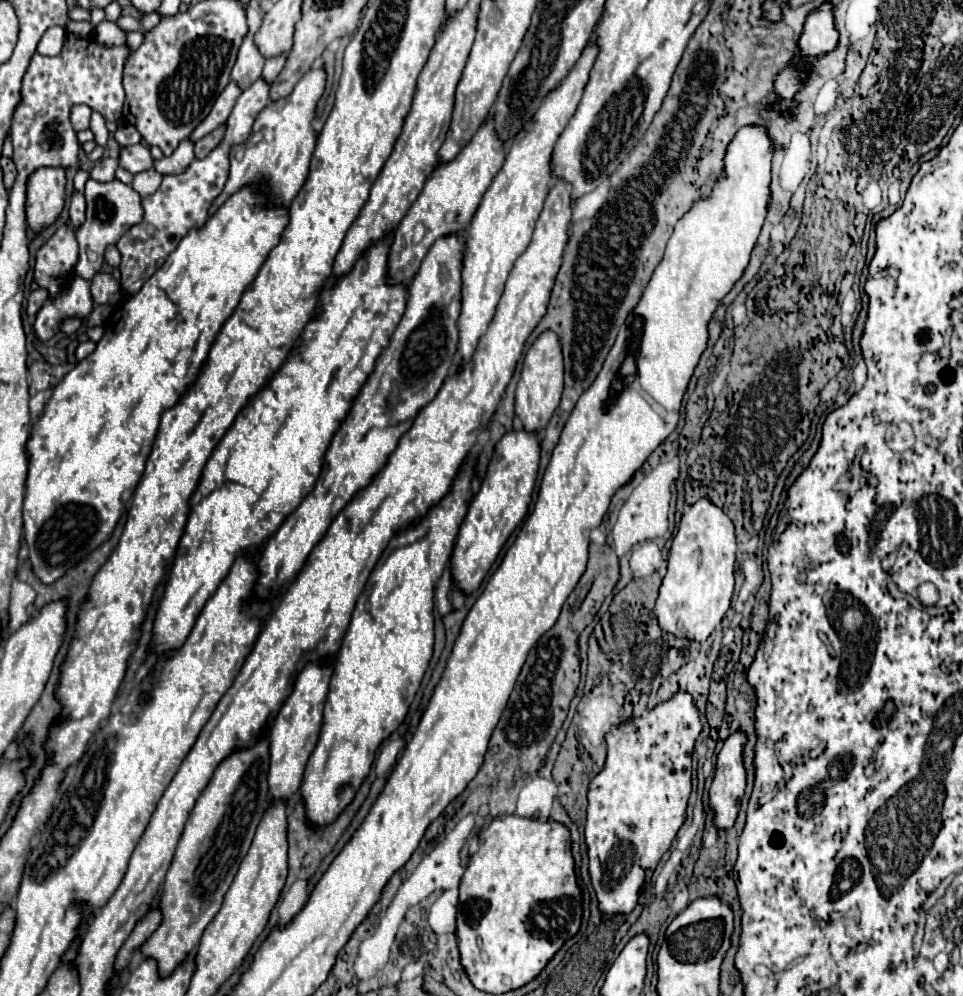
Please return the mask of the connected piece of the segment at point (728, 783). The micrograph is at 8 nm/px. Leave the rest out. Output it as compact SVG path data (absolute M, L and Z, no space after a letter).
M743 732L731 734L717 756L715 776L709 788L709 810L713 812L713 826L719 832L733 828L745 792L745 768L741 760L745 740Z

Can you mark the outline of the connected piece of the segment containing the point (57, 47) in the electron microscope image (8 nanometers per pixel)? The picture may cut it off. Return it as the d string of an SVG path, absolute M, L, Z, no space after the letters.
M61 26L49 28L37 44L37 52L43 56L57 56L65 42L65 30Z

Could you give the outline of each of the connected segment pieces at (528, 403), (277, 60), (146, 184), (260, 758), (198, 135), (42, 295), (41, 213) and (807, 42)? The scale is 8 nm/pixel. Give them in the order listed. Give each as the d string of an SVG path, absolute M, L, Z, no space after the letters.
M547 330L547 332L541 332L537 340L529 346L521 364L521 378L515 390L515 414L519 416L523 428L529 432L541 432L551 420L555 408L559 406L561 392L563 392L561 344L559 344L559 336Z
M285 56L269 58L269 60L265 62L265 66L263 66L263 74L261 74L261 78L263 78L263 80L267 80L267 82L273 82L273 80L279 76L279 72L281 72L283 64L285 64Z
M147 170L147 172L139 172L139 174L135 174L135 180L133 180L131 186L133 186L133 190L135 190L141 198L145 198L145 196L153 194L153 192L159 188L161 180L163 180L163 176L161 176L159 172L155 172L155 170Z
M261 740L253 748L239 750L225 758L215 770L209 788L205 788L199 796L185 824L185 832L179 840L173 864L165 876L159 896L159 912L163 922L139 948L143 958L157 962L161 978L171 976L171 972L197 948L207 924L219 912L223 896L227 894L269 806L267 772L269 742Z
M229 82L227 84L227 88L219 94L219 98L217 98L217 102L213 104L213 108L211 108L211 112L209 112L209 116L191 132L191 142L197 142L197 140L201 140L203 136L207 136L209 132L213 132L215 128L219 128L221 124L225 124L225 120L229 118L229 114L231 114L231 110L233 110L233 106L235 106L235 100L239 98L239 94L241 94L241 90L239 90L239 86L235 84L235 82Z
M45 288L33 290L33 292L29 294L29 300L27 300L27 314L29 314L29 316L35 316L35 314L39 312L39 308L45 304L47 296L49 296L49 294L47 294Z
M37 168L27 178L27 224L33 232L51 224L65 204L65 168Z
M823 4L815 10L803 28L799 48L801 56L821 56L831 52L837 46L837 30L833 24L833 12L829 4Z

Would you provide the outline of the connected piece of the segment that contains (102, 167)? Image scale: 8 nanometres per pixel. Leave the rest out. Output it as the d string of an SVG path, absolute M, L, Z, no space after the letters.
M101 158L95 162L93 170L89 172L89 176L97 182L111 182L115 178L115 170L117 170L117 160L113 158Z

